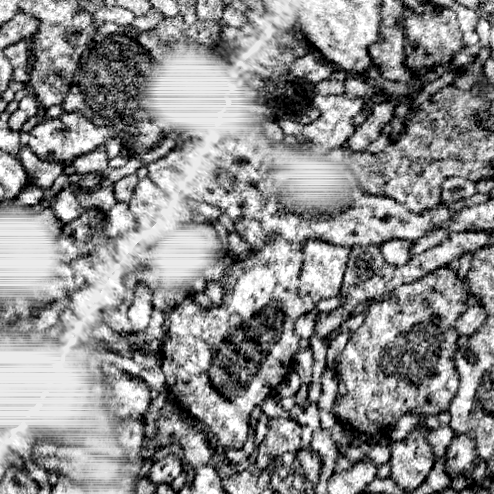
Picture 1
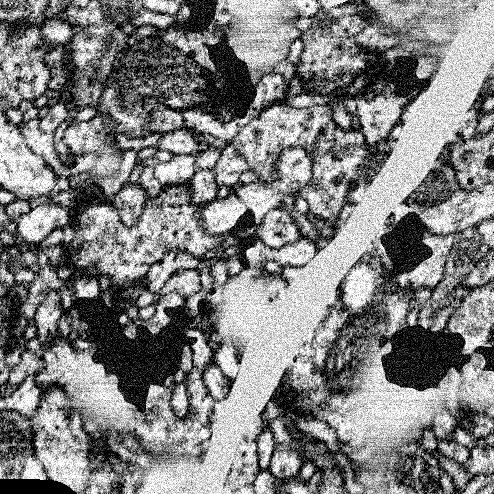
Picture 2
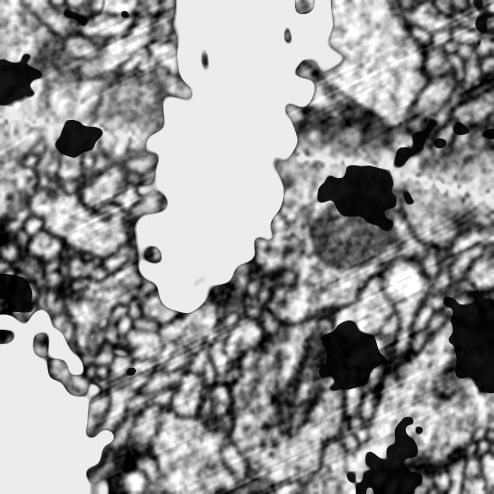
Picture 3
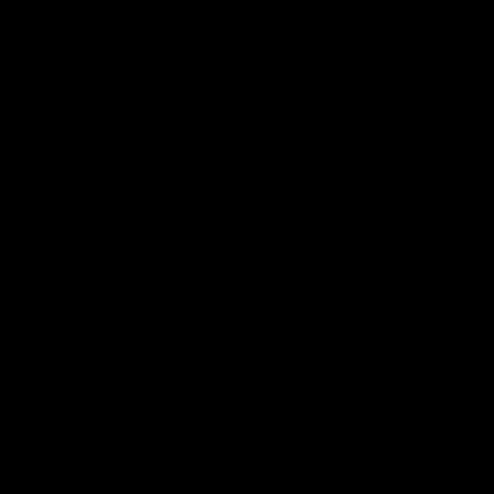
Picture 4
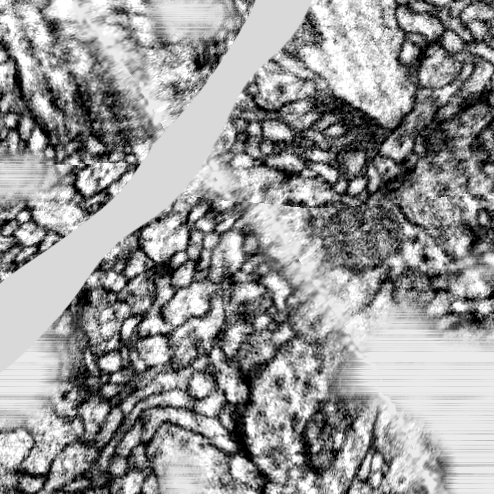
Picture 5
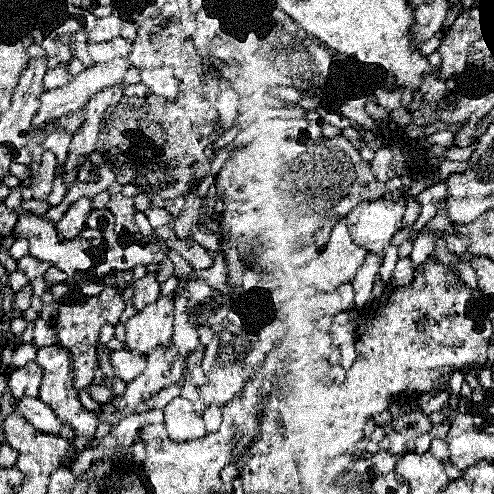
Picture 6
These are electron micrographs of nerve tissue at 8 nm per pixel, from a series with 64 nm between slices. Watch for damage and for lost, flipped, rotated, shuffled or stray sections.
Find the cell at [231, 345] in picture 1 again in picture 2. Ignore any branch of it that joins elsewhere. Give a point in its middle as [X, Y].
[335, 361]

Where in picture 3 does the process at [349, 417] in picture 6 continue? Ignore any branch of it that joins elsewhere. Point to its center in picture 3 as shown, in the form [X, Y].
[426, 415]

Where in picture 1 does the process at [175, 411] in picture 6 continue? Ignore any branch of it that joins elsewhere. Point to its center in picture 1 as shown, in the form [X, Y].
[140, 313]

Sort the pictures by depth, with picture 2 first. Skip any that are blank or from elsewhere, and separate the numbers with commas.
2, 1, 5, 3, 6

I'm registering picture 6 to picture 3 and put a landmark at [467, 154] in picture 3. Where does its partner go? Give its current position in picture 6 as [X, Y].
[449, 90]

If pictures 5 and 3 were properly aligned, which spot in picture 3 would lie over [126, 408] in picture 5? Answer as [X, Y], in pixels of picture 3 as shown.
[126, 406]

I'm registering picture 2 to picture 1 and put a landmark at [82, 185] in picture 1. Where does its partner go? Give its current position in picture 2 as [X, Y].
[162, 164]

